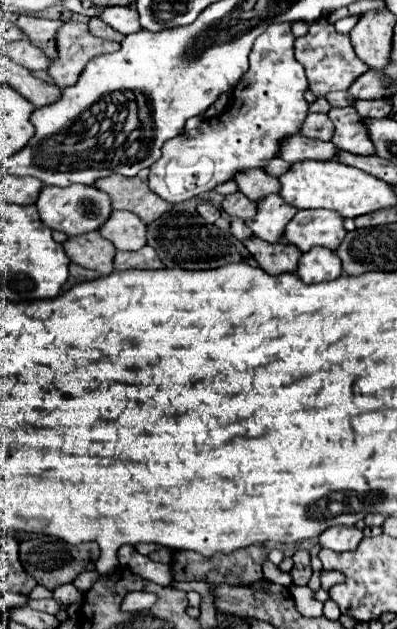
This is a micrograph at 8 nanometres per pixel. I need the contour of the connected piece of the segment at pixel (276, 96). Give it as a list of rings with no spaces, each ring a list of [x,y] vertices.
[[[289,23],[267,27],[249,53],[251,67],[235,87],[231,109],[211,117],[193,133],[181,133],[163,145],[163,155],[151,165],[149,189],[169,203],[187,201],[215,185],[233,179],[237,171],[263,167],[277,155],[281,139],[299,131],[307,101],[303,97],[307,79],[301,63],[293,57],[293,33]]]

